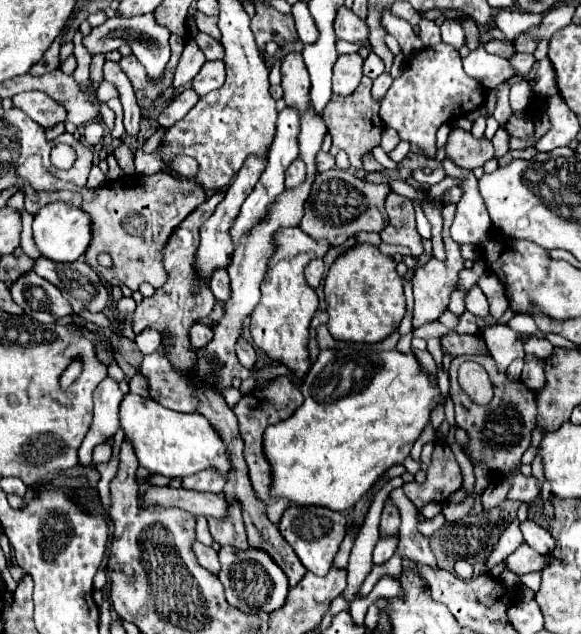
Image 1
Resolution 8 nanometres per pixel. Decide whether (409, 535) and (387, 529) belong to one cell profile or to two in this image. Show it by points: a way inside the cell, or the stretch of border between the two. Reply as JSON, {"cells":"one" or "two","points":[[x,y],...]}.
{"cells":"two","points":[[388,499],[391,502],[393,502],[393,504],[398,508],[398,511],[401,515],[401,528],[399,528],[399,535]]}

